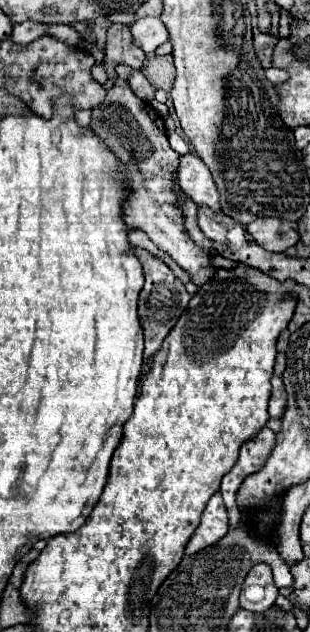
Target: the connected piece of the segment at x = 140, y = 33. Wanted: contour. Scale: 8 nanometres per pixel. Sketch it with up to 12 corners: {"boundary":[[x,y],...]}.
{"boundary":[[141,18],[133,24],[133,38],[145,52],[169,40],[159,18]]}

